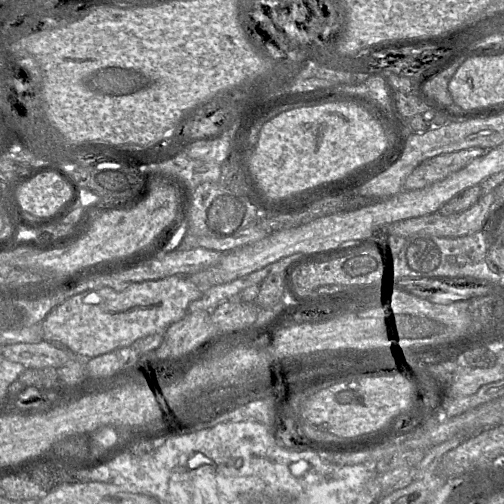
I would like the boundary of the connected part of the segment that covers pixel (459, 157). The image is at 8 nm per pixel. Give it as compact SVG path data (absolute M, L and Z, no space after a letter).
M470 148L441 154L425 160L406 178L403 190L422 189L443 180L449 174L464 168L477 157L484 155L487 150L483 148Z

